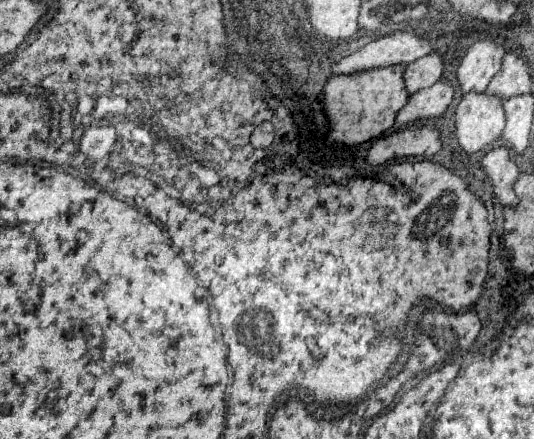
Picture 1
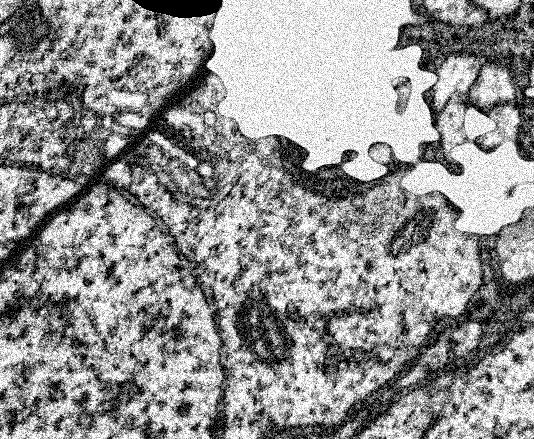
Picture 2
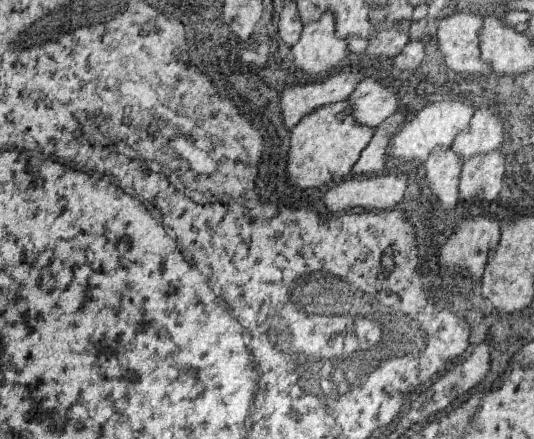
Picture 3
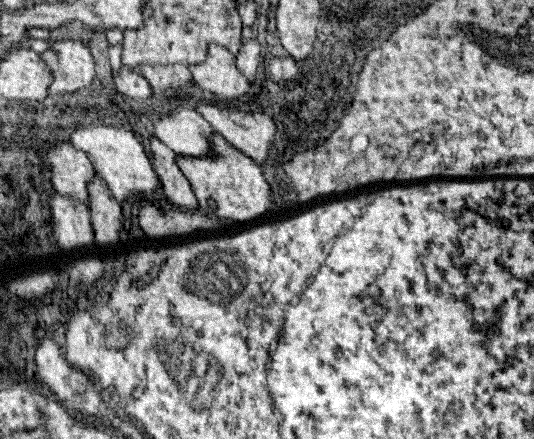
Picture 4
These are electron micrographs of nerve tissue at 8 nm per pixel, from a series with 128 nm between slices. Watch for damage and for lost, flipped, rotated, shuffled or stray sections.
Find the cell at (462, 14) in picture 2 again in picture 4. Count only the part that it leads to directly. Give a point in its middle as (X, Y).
(71, 62)

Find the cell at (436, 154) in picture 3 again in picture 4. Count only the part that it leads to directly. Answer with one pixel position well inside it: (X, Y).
(104, 213)

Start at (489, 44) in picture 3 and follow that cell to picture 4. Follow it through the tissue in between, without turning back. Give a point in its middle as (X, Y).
(22, 78)

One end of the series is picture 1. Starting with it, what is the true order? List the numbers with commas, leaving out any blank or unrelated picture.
1, 2, 3, 4

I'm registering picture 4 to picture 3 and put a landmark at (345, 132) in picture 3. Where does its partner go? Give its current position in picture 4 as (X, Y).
(192, 153)

